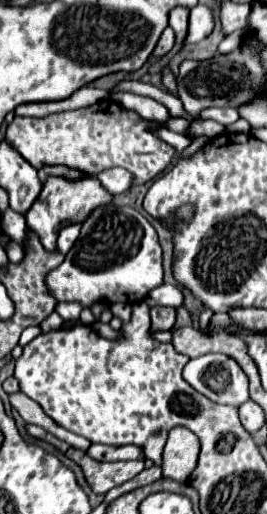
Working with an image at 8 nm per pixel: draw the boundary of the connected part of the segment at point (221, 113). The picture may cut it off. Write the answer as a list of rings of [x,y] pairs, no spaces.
[[[212,107],[212,109],[200,111],[198,119],[212,119],[212,121],[218,121],[224,127],[228,127],[228,125],[236,123],[240,119],[240,115],[238,115],[236,109],[218,109],[218,107]]]

